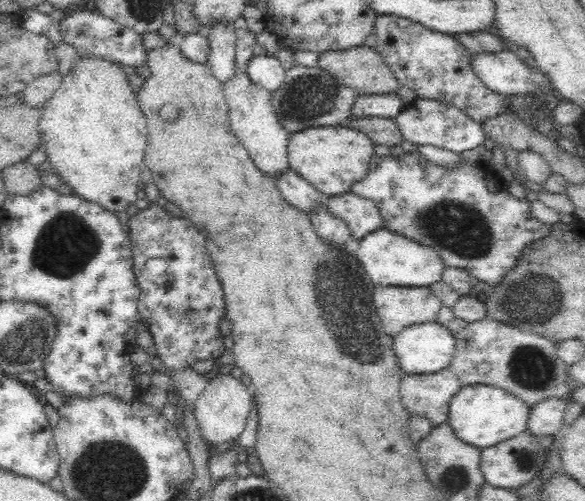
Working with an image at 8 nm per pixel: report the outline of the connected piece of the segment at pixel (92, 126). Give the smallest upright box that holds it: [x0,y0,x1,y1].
[39,56,146,215]

